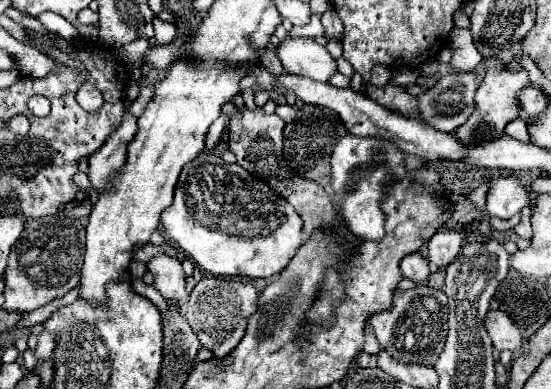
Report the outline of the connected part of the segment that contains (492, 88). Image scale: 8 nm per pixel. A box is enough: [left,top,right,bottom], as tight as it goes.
[456,57,528,143]

